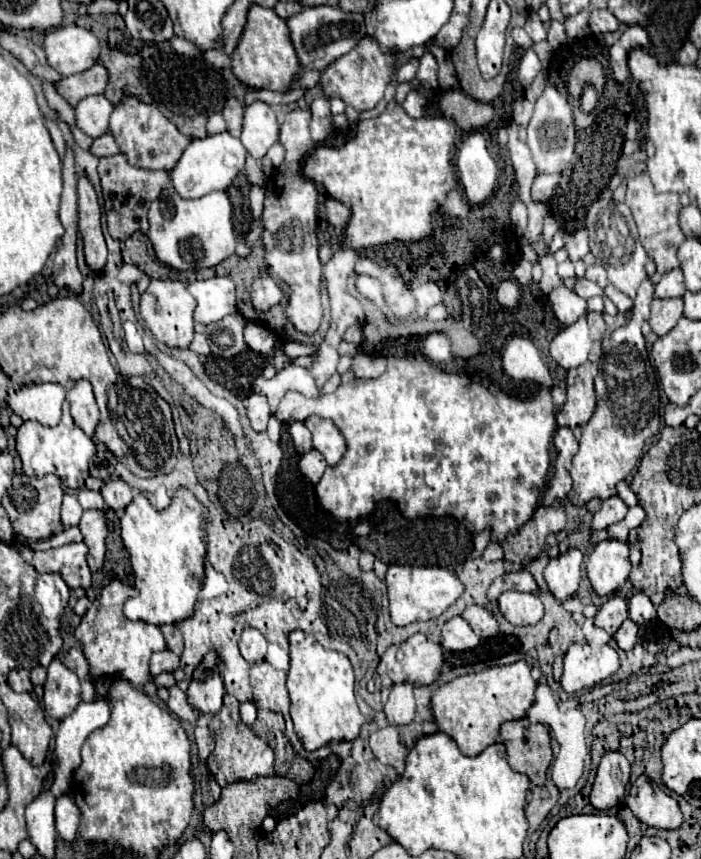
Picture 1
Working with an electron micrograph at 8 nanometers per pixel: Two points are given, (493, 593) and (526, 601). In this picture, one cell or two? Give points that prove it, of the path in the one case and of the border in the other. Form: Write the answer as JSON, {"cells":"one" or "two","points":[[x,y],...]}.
{"cells":"two","points":[[496,602],[497,599],[500,597],[500,594],[503,594],[507,591],[537,593]]}

